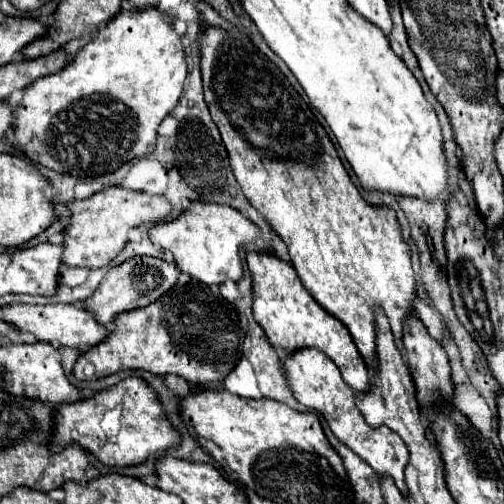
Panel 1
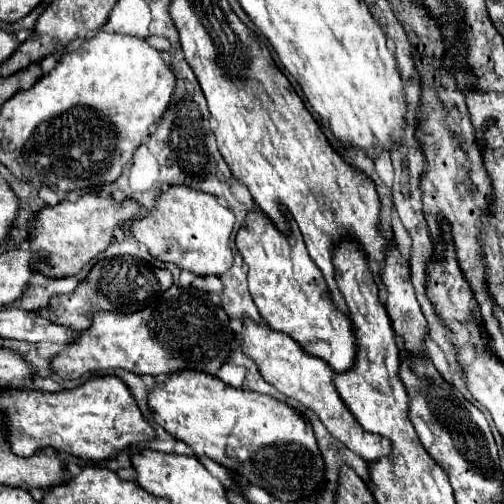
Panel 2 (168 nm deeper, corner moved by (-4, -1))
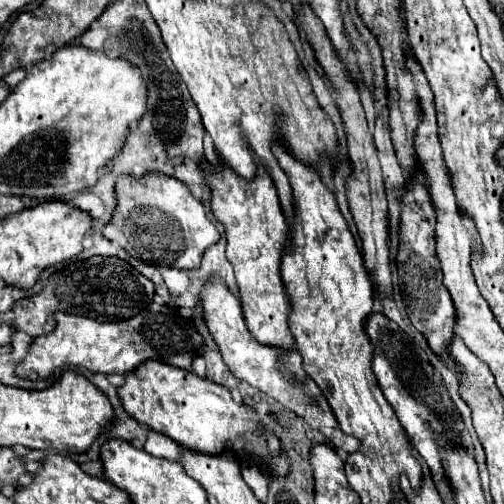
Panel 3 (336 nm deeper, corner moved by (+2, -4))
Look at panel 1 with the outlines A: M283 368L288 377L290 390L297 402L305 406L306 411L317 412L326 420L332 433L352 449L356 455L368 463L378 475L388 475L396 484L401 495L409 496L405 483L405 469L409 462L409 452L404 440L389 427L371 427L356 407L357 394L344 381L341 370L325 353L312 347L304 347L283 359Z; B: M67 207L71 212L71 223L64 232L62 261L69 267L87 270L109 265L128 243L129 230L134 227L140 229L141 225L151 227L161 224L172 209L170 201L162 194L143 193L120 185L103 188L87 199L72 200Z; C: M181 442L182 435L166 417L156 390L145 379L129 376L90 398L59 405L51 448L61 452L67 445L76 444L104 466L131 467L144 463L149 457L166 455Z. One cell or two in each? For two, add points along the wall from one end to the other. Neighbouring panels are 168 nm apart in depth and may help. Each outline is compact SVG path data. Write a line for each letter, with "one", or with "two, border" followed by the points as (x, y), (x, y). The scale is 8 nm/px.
A: one
B: one
C: one

